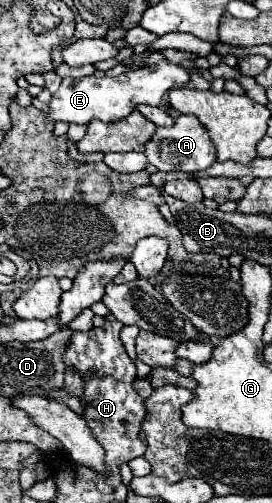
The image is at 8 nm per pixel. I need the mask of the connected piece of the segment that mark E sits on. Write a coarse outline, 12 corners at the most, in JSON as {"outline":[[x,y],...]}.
{"outline":[[160,60],[118,78],[64,78],[50,120],[88,124],[126,118],[158,106],[190,82]]}

